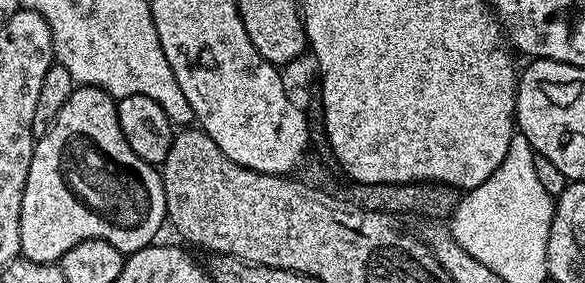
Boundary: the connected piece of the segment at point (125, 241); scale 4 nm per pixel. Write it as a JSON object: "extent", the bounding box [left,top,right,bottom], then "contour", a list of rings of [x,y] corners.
{"extent":[20,85,166,263],"contour":[[[92,85],[76,87],[69,99],[65,99],[65,107],[57,111],[57,119],[47,128],[47,134],[36,140],[21,199],[20,254],[33,259],[33,263],[58,263],[69,247],[77,247],[85,239],[101,239],[113,243],[124,255],[130,255],[158,238],[155,236],[165,225],[166,215],[160,170],[145,163],[125,143],[121,123],[117,123],[116,98]]]}

